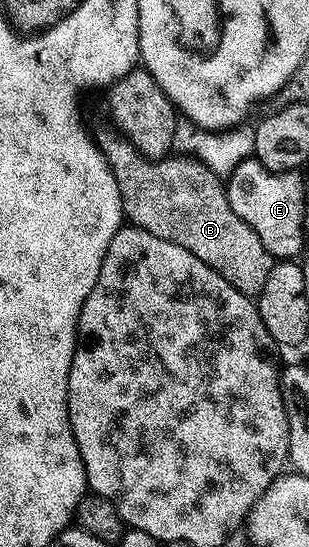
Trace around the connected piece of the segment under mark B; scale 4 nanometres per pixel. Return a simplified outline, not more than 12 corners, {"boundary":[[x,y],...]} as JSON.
{"boundary":[[98,145],[124,218],[255,299],[274,261],[196,158]]}

